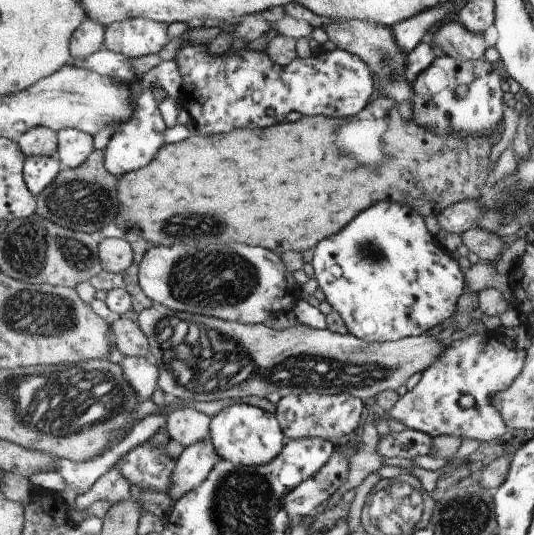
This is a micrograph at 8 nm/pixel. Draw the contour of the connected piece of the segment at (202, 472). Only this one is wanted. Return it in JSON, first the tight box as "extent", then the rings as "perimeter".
{"extent":[169,437,221,500],"perimeter":[[[211,437],[185,447],[178,457],[178,464],[172,476],[174,483],[169,495],[178,500],[201,485],[214,470],[219,459],[221,457]]]}

